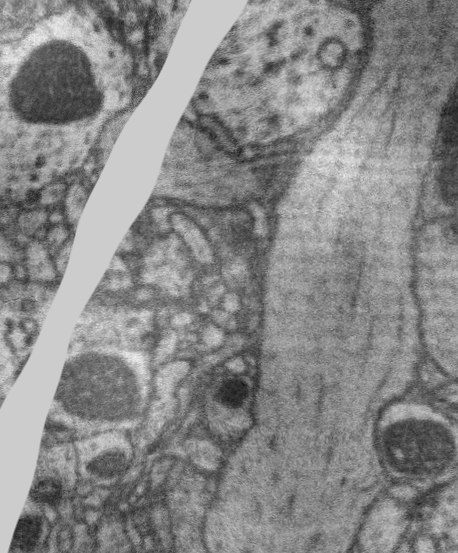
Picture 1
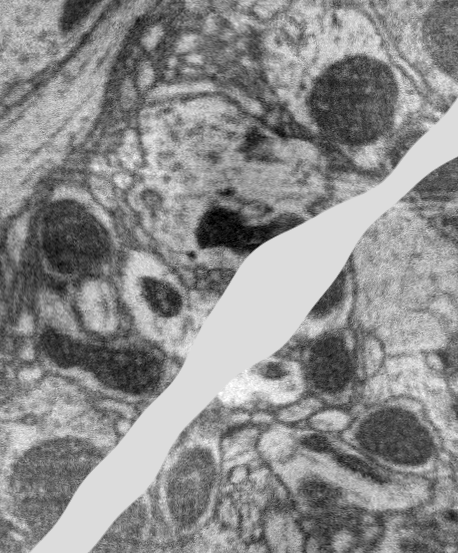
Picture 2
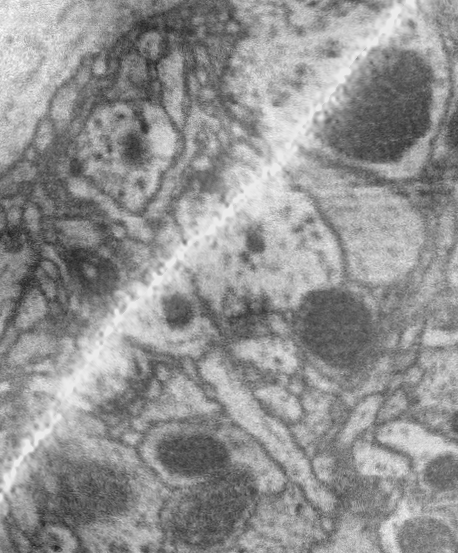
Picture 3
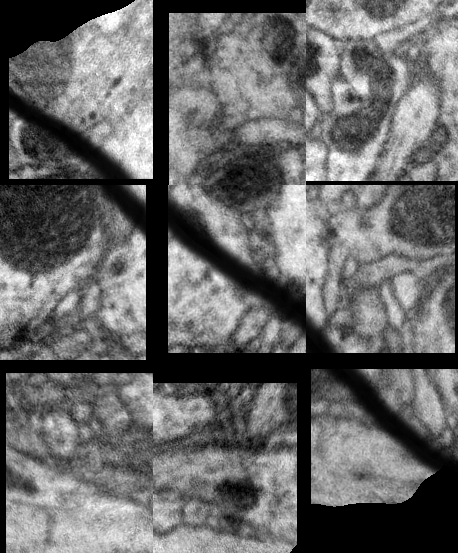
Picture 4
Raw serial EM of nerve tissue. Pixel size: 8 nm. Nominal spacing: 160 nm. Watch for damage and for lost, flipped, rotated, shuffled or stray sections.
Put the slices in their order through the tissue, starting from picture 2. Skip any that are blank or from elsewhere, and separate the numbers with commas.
2, 4, 3, 1

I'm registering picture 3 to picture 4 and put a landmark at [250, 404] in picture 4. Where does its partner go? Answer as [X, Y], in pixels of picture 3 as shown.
[121, 228]

